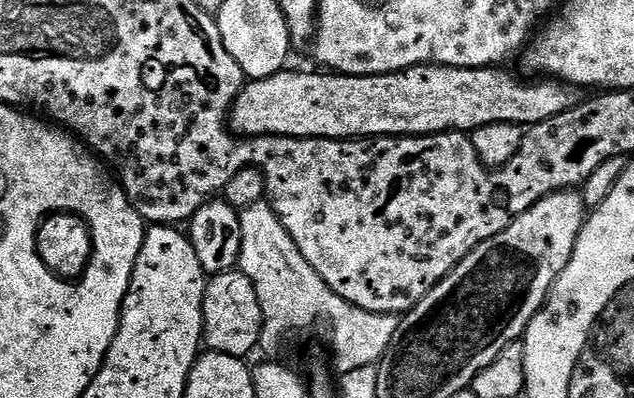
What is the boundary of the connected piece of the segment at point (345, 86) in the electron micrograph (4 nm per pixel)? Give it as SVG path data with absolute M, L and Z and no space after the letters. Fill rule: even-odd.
M427 65L424 67L410 67L407 71L393 71L387 75L339 75L337 73L322 73L326 75L313 75L310 71L302 71L297 75L291 69L277 71L267 79L251 79L243 86L242 92L236 97L230 109L228 123L239 136L253 137L256 135L287 135L297 139L361 139L363 137L405 137L408 135L439 135L445 131L465 131L467 133L480 129L480 125L492 125L496 121L519 123L523 129L535 127L537 123L548 121L568 109L572 109L580 101L580 95L569 83L560 83L557 79L549 77L539 78L534 83L525 83L514 75L493 67L439 67Z

